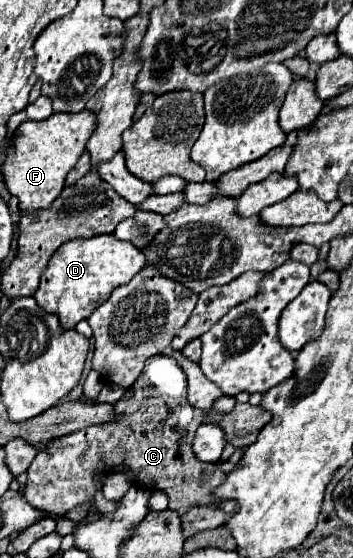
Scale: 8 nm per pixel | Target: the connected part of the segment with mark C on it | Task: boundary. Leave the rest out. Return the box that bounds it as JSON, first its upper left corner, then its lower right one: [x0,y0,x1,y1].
[25,356,237,538]

